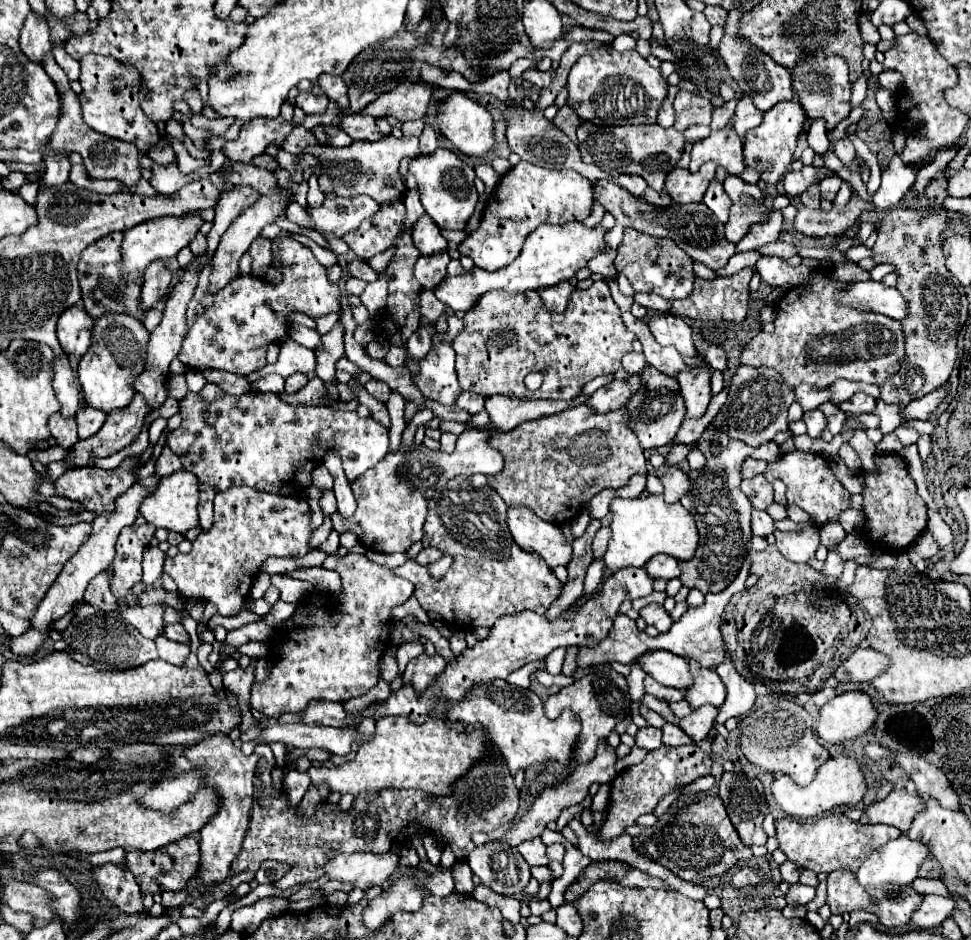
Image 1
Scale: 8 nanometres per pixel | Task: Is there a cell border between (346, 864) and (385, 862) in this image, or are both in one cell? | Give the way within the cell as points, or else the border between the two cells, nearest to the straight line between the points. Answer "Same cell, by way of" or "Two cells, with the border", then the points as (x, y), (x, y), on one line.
Same cell, by way of (364, 866)

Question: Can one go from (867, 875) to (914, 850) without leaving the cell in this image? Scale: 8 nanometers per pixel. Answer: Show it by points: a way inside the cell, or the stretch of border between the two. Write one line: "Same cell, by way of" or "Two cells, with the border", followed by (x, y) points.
Same cell, by way of (890, 865)

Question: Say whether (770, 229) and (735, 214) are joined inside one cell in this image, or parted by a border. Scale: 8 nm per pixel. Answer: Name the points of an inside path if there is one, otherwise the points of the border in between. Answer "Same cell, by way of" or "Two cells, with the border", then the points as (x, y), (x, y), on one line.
Two cells, with the border (736, 244), (738, 244), (748, 234), (748, 231), (750, 231), (750, 227), (752, 227), (752, 225), (761, 222)

